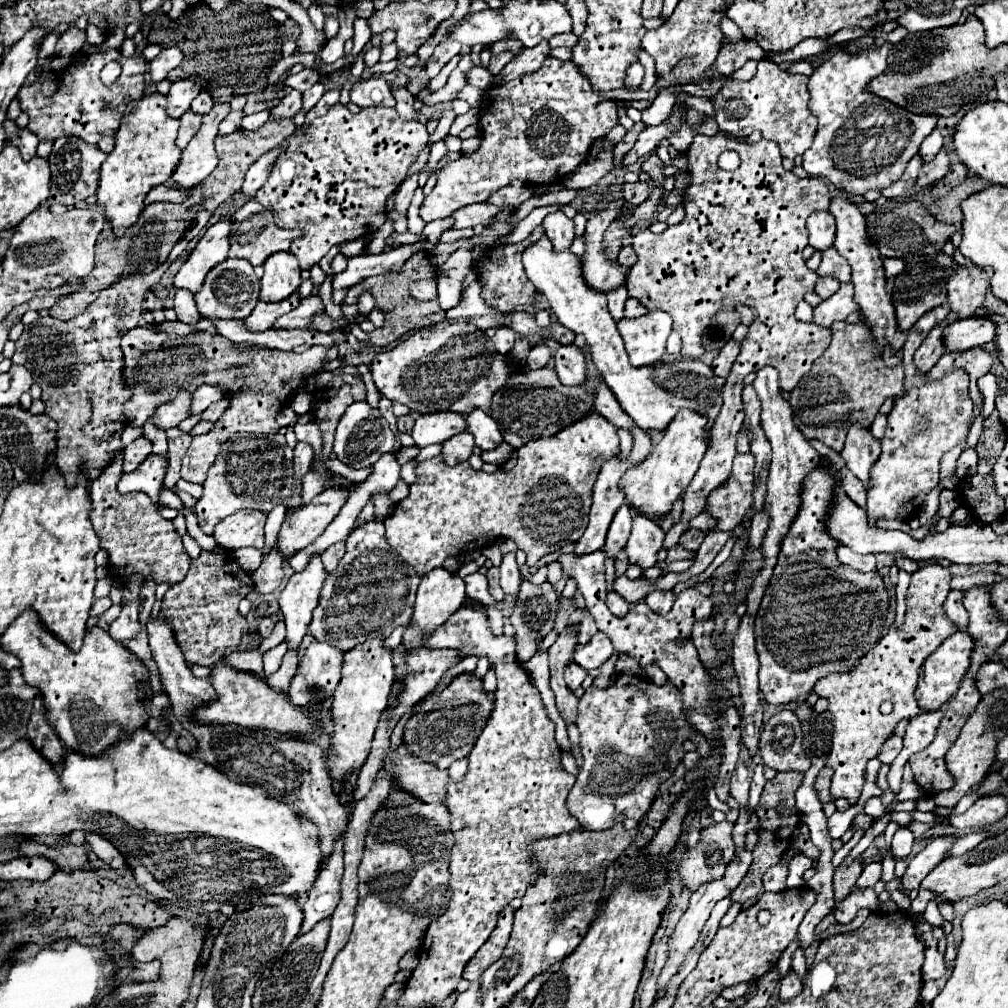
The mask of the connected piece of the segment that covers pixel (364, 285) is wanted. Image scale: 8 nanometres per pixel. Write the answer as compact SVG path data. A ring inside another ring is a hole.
M419 252L419 254L411 256L411 258L403 264L401 272L389 272L389 274L373 276L373 278L367 278L365 282L361 282L361 284L349 288L349 294L347 294L347 298L345 298L345 304L357 304L359 294L365 292L365 290L369 290L369 292L373 294L373 298L377 300L377 304L379 304L379 306L383 308L383 312L385 312L385 326L373 330L373 332L369 334L369 338L371 338L371 342L373 342L375 346L379 346L379 348L389 346L395 338L401 338L401 336L405 336L405 334L413 334L413 332L417 332L417 330L421 330L421 328L425 328L425 326L437 324L437 322L441 322L441 320L445 318L443 310L439 310L439 302L437 302L437 300L417 302L417 300L413 300L413 298L409 296L409 290L407 290L409 284L419 282L419 280L423 280L423 278L429 278L429 276L433 276L433 274L435 274L435 268L427 262L425 252Z

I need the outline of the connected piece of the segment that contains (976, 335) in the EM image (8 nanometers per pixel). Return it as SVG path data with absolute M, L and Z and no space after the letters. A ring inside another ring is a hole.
M963 318L955 320L945 328L945 350L965 352L971 348L985 346L995 338L995 324L989 318Z

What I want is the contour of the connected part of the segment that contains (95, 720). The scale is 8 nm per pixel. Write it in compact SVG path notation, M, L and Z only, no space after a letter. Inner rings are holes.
M25 610L1 636L1 648L21 660L25 682L41 690L47 722L53 726L67 750L77 750L79 754L101 754L105 746L117 742L121 730L129 734L129 730L147 726L149 718L161 718L163 714L163 708L153 708L149 704L153 692L145 664L99 626L87 630L81 650L73 654L61 640L49 634L33 610ZM141 682L145 682L147 702L141 702L139 698Z

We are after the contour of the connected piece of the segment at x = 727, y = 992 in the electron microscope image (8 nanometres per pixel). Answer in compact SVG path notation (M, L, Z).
M744 982L744 983L739 983L737 985L733 985L730 987L725 988L721 992L721 996L725 998L726 1000L733 1000L733 998L745 996L747 993L747 990L749 988L749 983Z

